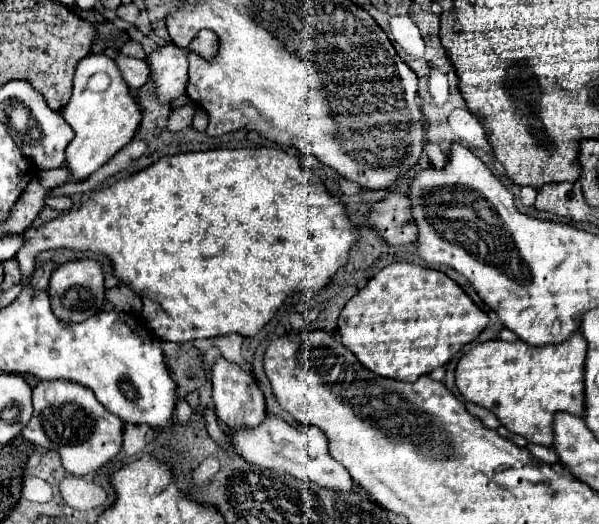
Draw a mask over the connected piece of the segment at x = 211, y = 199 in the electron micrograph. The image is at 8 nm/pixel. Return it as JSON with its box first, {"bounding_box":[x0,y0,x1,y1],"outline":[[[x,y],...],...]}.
{"bounding_box":[16,148,358,342],"outline":[[[216,148],[216,150],[206,150],[206,152],[186,152],[186,154],[174,154],[174,156],[164,156],[158,162],[150,164],[148,168],[130,174],[118,182],[114,182],[108,188],[94,190],[82,206],[60,214],[58,218],[50,220],[48,224],[40,228],[26,228],[24,230],[26,244],[18,250],[16,258],[20,262],[22,279],[27,280],[32,277],[35,271],[35,257],[42,250],[58,250],[58,248],[68,248],[68,250],[82,250],[82,252],[94,252],[94,254],[104,254],[112,262],[112,274],[114,278],[120,280],[120,284],[128,286],[134,294],[138,294],[144,302],[150,302],[158,306],[158,310],[144,312],[144,322],[148,328],[158,336],[160,340],[170,340],[170,342],[190,342],[198,338],[214,338],[222,334],[242,334],[242,336],[254,336],[260,332],[260,328],[270,322],[270,318],[276,314],[276,310],[284,304],[286,296],[294,290],[314,290],[318,292],[322,286],[326,286],[332,276],[336,274],[338,268],[342,268],[348,260],[350,246],[358,240],[356,226],[348,220],[344,204],[328,194],[324,184],[316,174],[312,174],[308,168],[304,168],[298,160],[298,156],[278,150],[278,148],[260,148],[250,150],[250,148]]]}

